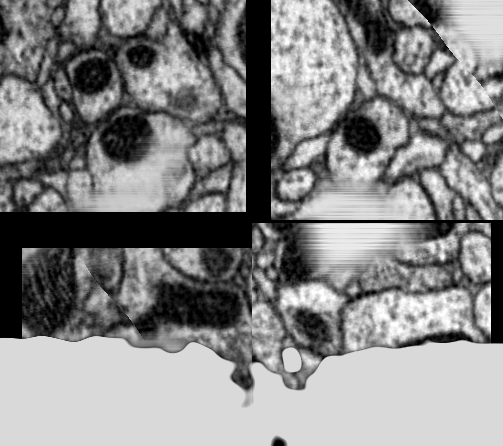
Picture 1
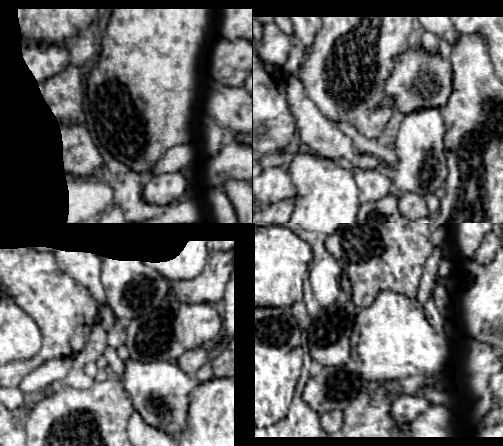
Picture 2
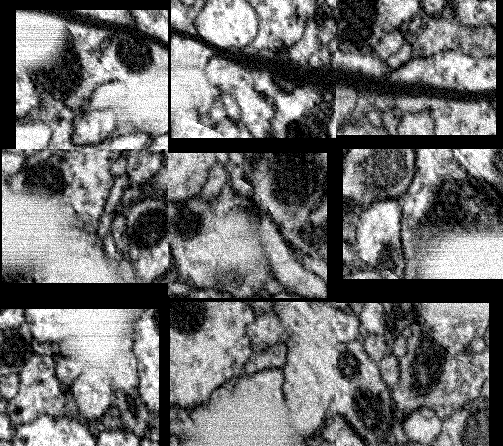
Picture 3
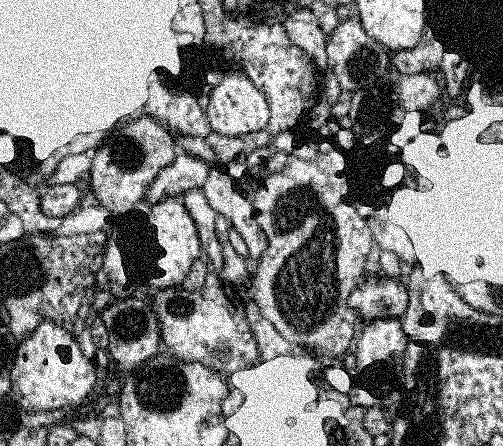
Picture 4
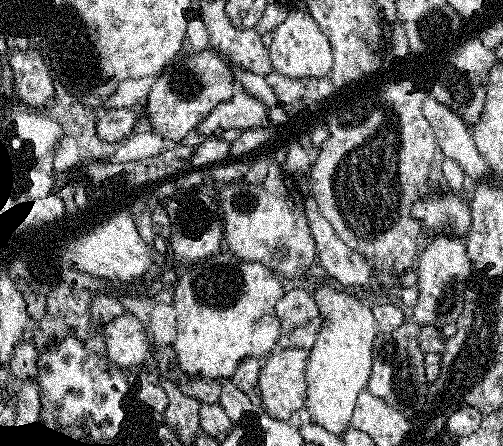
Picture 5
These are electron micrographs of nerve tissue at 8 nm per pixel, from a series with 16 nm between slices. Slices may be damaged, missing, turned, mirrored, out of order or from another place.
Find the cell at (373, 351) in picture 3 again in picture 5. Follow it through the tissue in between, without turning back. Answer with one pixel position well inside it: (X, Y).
(430, 340)

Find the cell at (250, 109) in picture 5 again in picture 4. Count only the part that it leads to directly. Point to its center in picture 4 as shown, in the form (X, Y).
(187, 173)

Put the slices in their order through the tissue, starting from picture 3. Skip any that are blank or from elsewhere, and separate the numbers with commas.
3, 2, 1, 4, 5

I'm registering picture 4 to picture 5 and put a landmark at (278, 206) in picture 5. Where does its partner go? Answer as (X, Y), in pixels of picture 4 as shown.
(218, 312)

